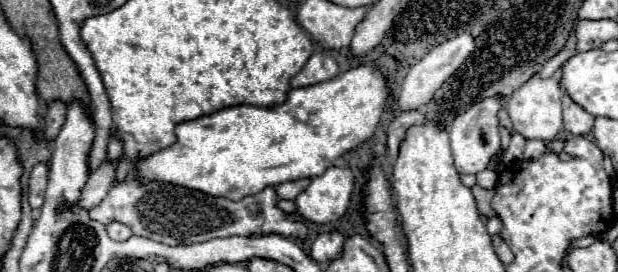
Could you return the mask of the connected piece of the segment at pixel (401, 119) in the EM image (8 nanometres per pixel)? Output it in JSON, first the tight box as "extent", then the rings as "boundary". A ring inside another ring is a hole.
{"extent":[388,112,422,156],"boundary":[[[402,112],[398,118],[392,120],[392,124],[388,126],[388,154],[390,156],[398,156],[398,148],[402,144],[402,140],[406,138],[406,132],[410,126],[414,124],[422,124],[422,112]]]}

